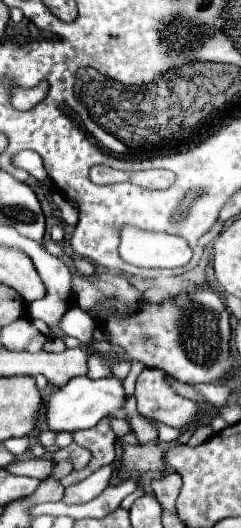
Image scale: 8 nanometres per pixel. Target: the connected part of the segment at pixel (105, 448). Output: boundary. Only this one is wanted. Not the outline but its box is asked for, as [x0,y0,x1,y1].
[61,415,115,487]

